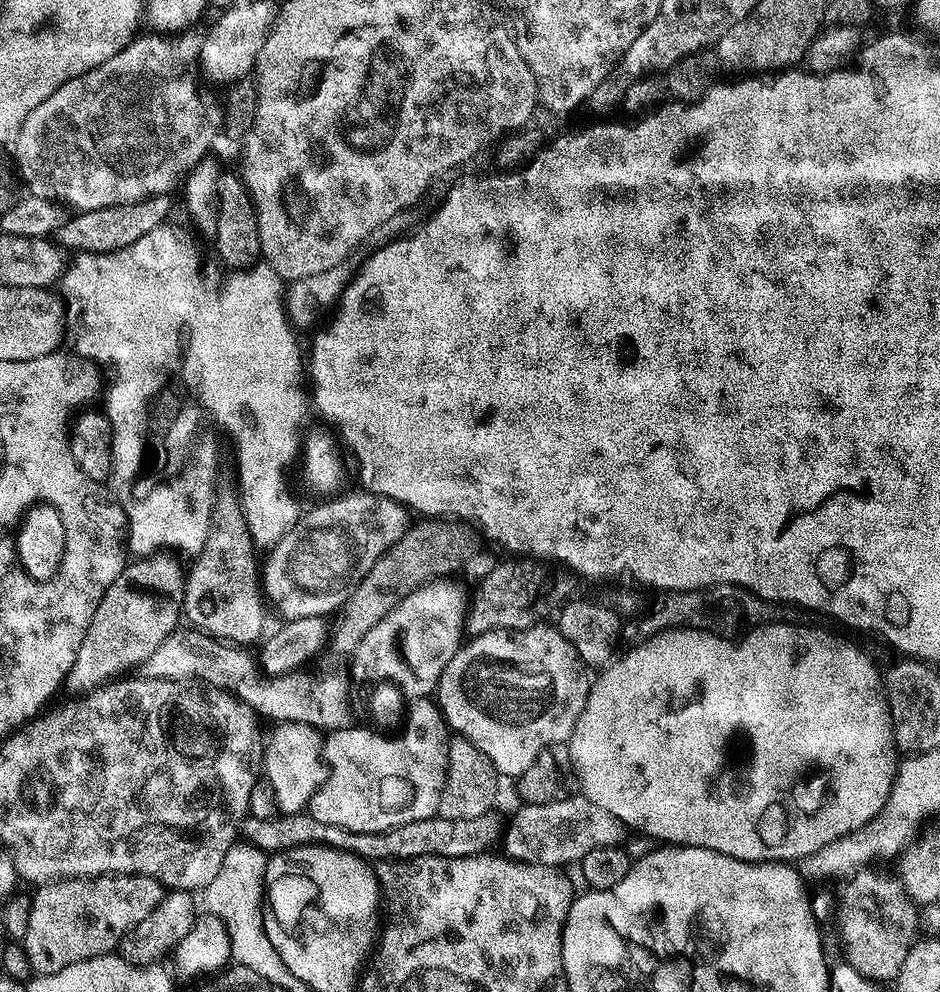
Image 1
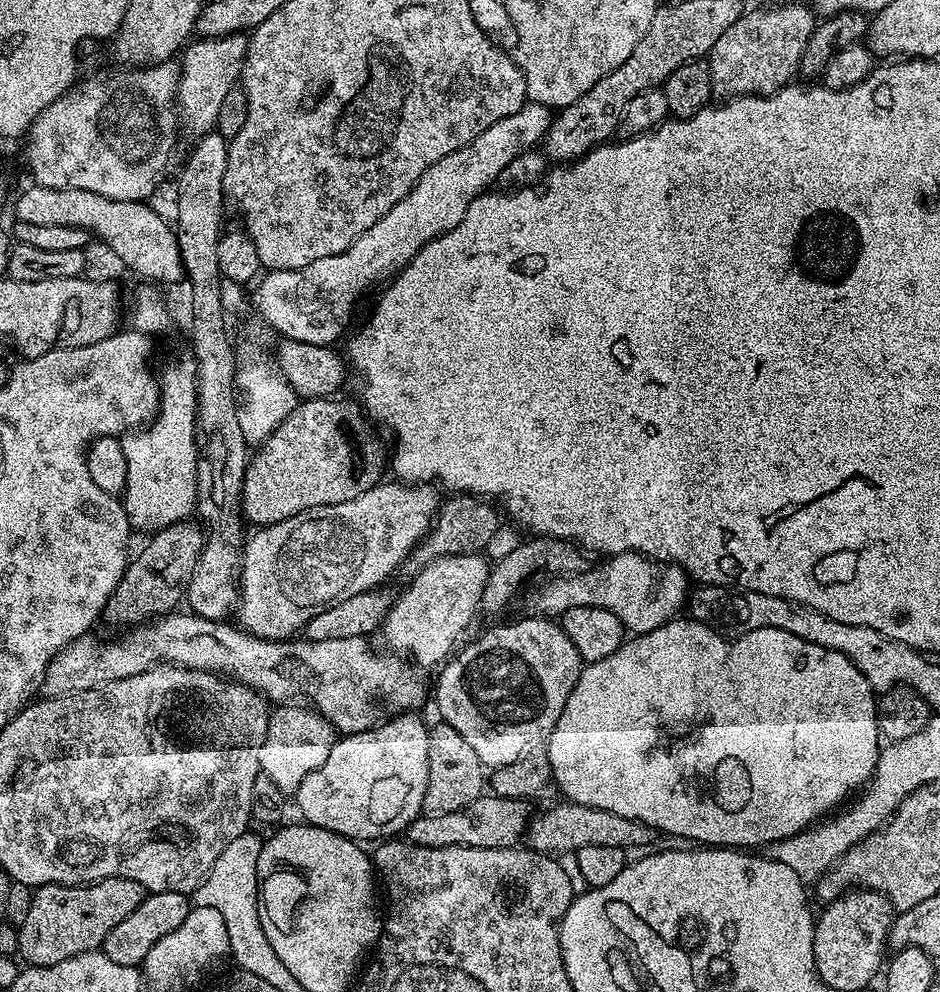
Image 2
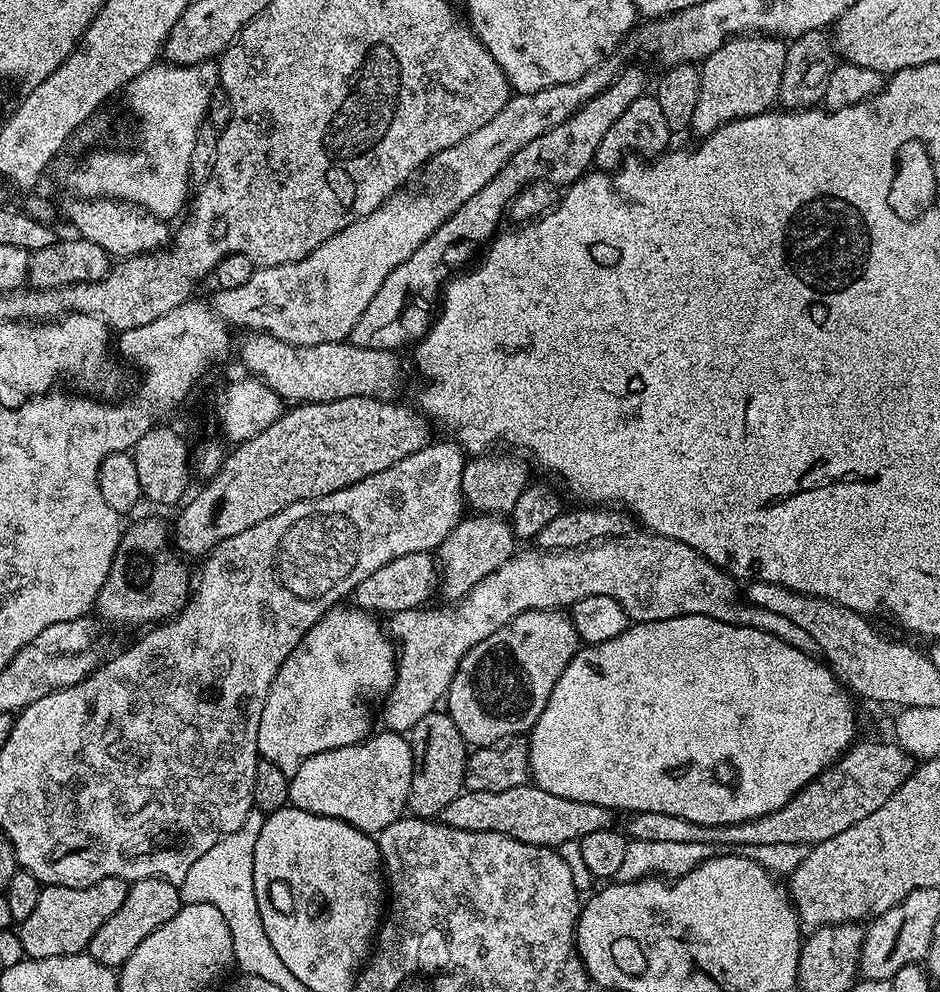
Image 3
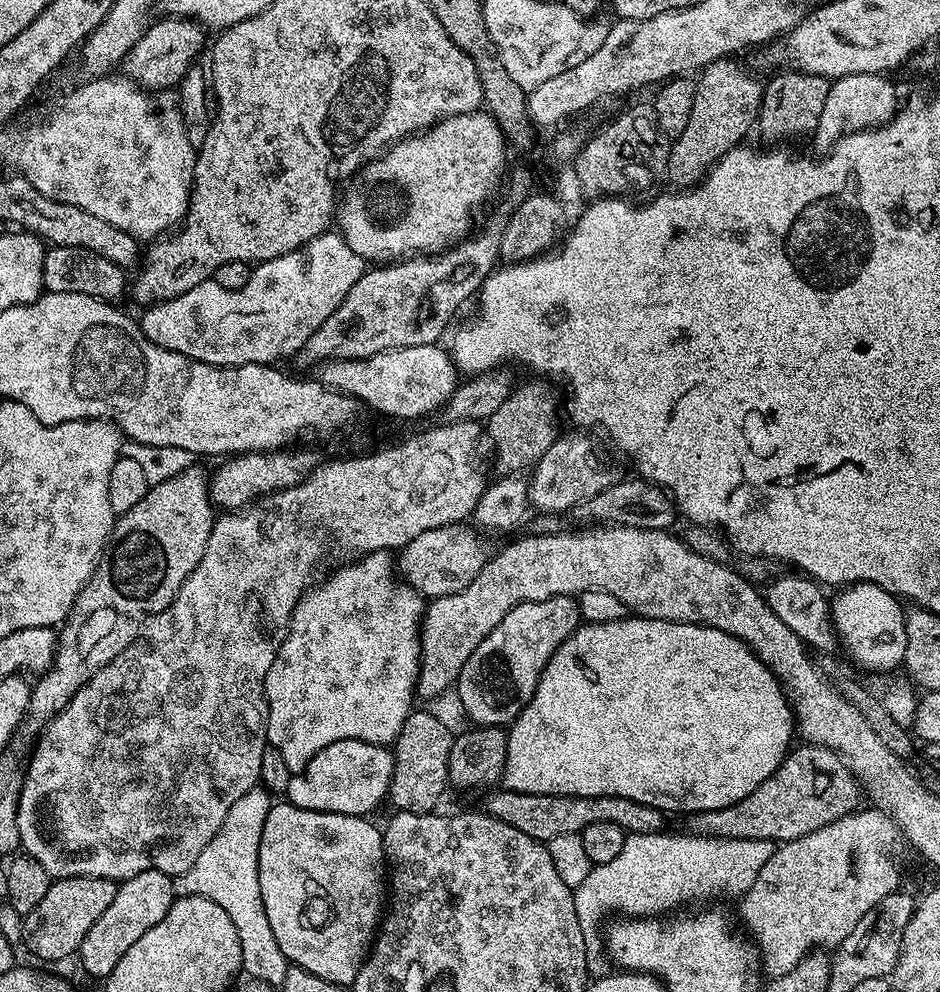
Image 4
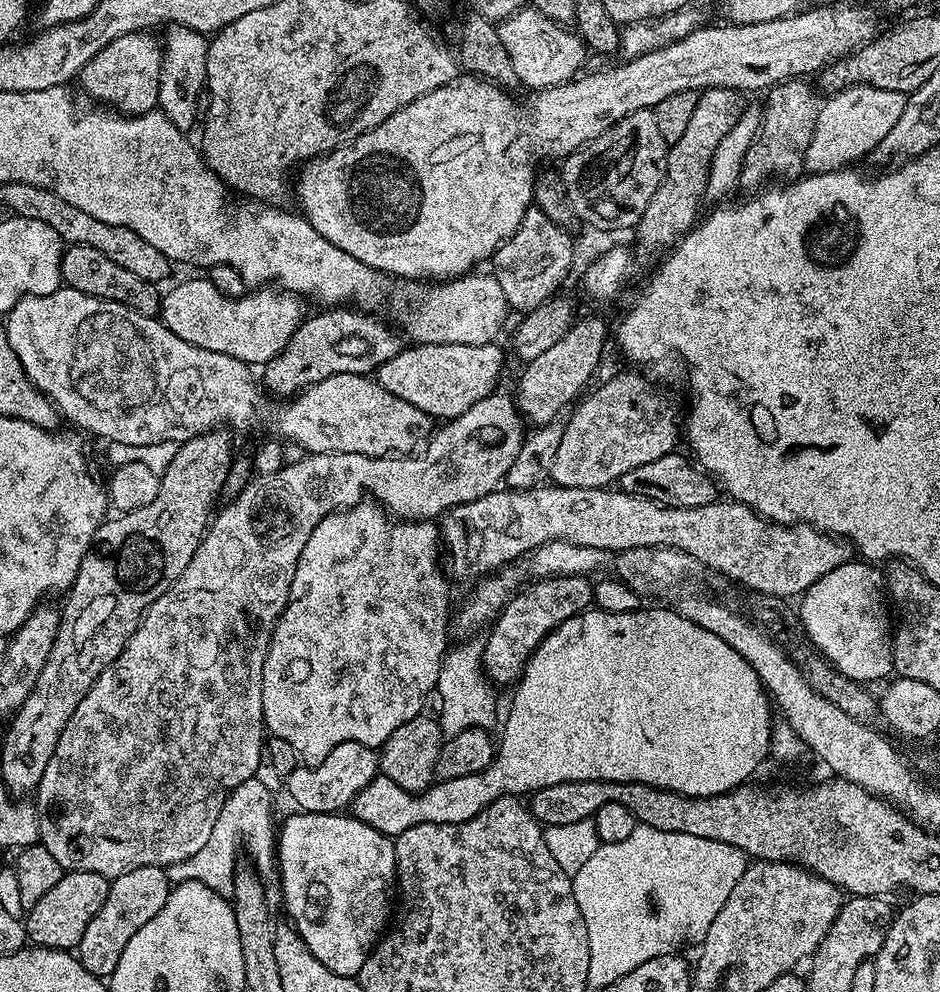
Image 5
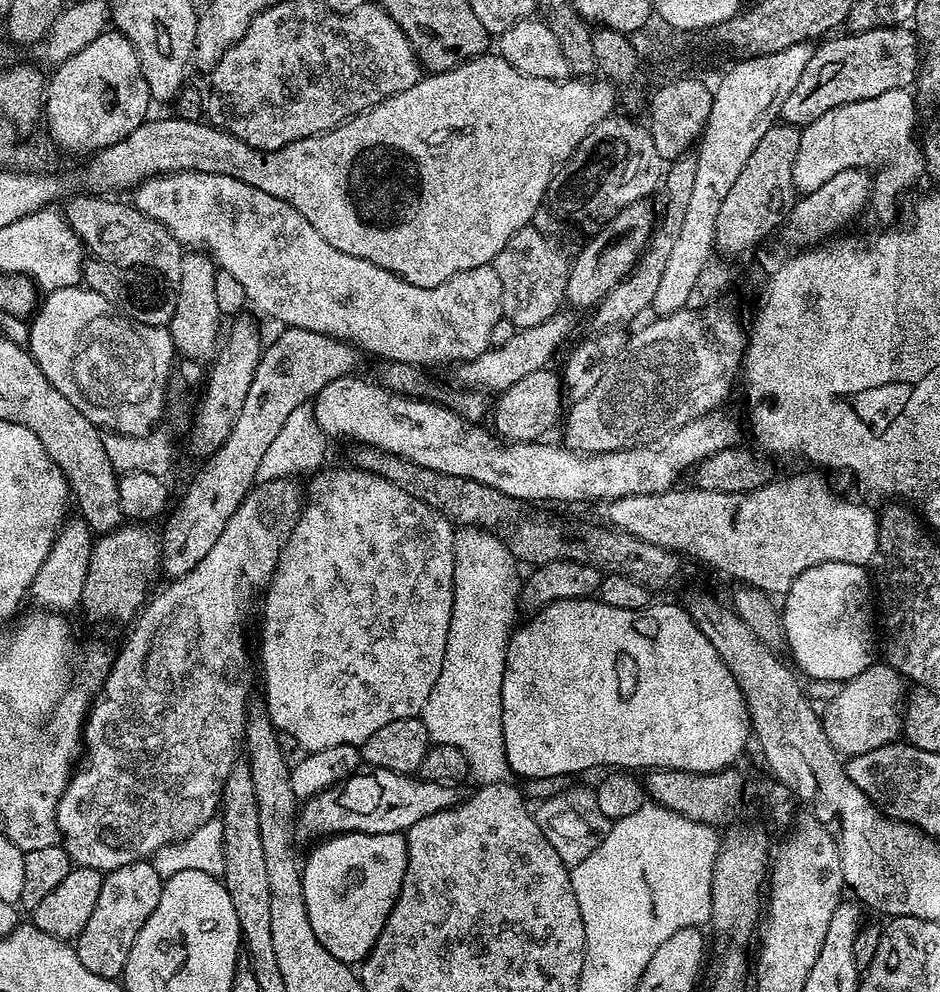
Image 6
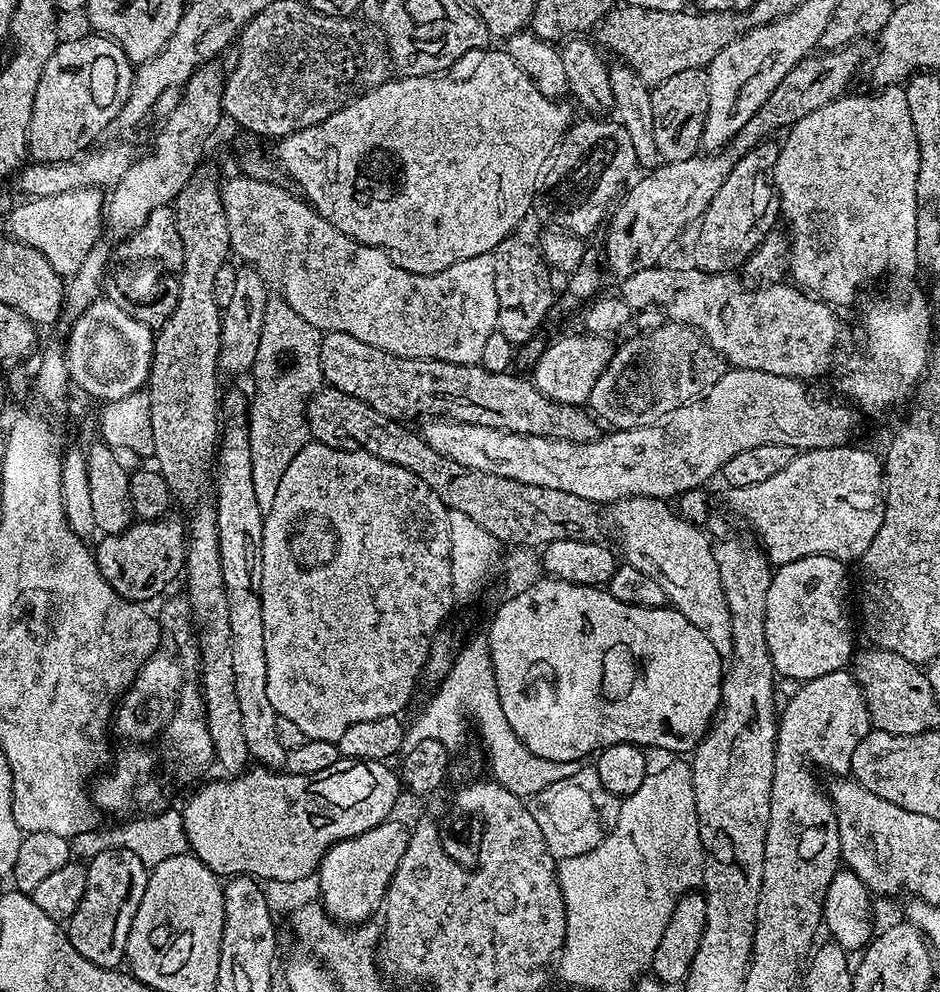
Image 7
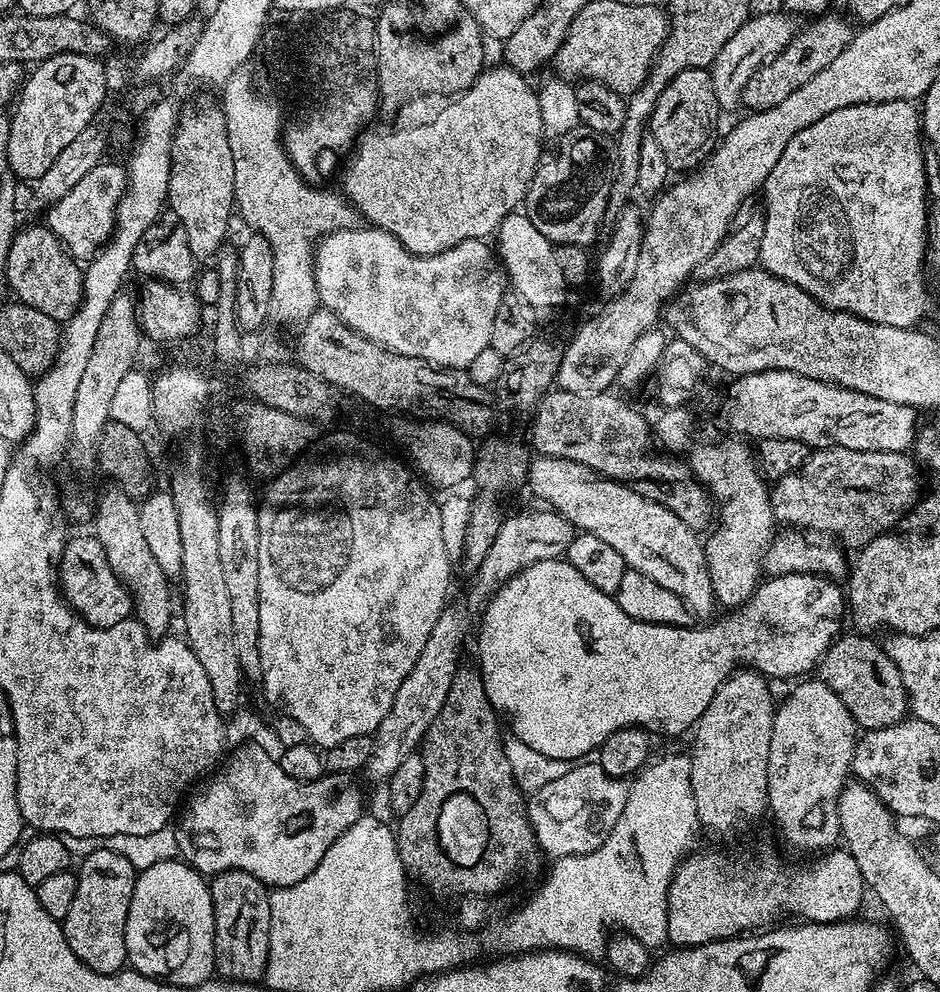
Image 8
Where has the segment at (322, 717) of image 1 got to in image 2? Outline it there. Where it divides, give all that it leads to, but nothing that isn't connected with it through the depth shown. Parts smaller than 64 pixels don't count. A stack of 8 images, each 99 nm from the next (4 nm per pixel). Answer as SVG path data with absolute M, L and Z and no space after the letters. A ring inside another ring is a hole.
M180 611L161 615L155 622L148 622L125 631L128 633L125 634L124 640L104 641L99 640L96 634L87 634L70 641L48 663L48 669L44 671L43 695L68 696L72 692L90 690L111 680L142 674L148 668L155 668L159 663L175 664L178 668L193 668L199 672L214 672L221 677L231 678L256 689L261 694L266 694L267 699L272 702L290 702L293 701L290 700L292 698L307 696L315 711L326 717L332 727L343 735L364 733L366 730L379 727L386 719L417 711L416 708L420 707L426 698L426 682L420 674L422 672L401 655L392 652L375 654L367 635L320 641L305 636L282 641L262 640L239 627L231 628L228 622L208 620L206 617Z

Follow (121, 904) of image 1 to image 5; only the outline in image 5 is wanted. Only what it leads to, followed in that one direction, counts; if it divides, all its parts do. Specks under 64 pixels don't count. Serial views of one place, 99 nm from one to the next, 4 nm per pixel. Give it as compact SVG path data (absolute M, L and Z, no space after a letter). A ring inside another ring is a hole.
M65 871L60 881L32 908L26 912L26 936L37 948L75 949L82 942L82 934L86 934L86 926L94 919L94 914L102 910L102 902L106 902L109 877L93 872Z

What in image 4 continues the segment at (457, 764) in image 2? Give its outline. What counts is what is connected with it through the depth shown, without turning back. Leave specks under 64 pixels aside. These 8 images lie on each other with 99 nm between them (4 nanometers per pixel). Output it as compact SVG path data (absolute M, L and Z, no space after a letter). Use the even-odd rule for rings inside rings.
M413 711L406 718L402 730L397 734L392 754L392 782L388 787L387 799L392 800L393 809L409 812L410 814L432 814L437 811L436 803L444 796L444 791L449 791L448 767L450 766L450 750L454 732L451 732L438 717L432 712Z

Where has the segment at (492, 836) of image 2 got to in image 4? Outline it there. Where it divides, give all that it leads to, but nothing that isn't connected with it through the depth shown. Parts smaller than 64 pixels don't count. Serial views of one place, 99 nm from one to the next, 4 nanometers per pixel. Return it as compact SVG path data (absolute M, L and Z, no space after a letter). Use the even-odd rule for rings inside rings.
M499 790L482 804L483 811L489 812L494 818L522 830L522 834L530 834L530 838L547 842L559 836L574 835L586 830L586 826L594 826L594 822L614 822L614 826L622 826L626 834L654 834L665 831L665 813L656 808L655 804L634 802L630 798L614 798L613 796L551 796L550 794L522 794Z

